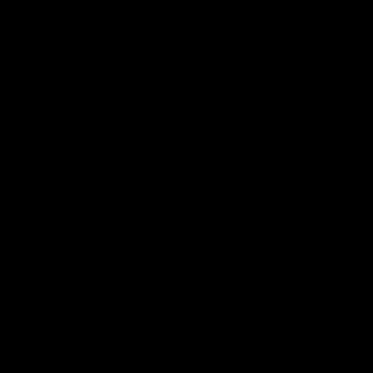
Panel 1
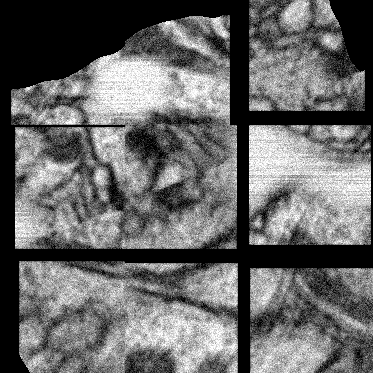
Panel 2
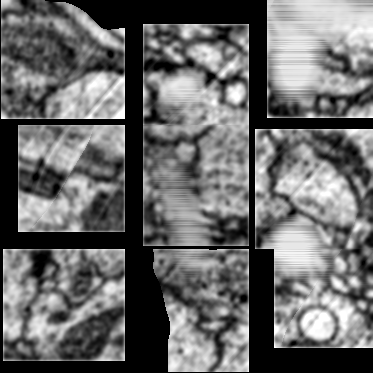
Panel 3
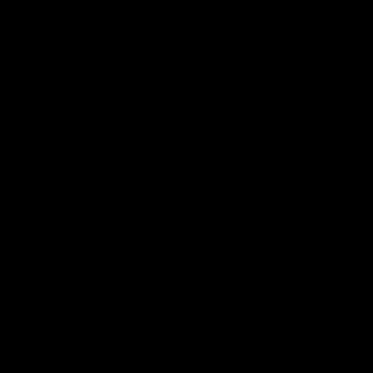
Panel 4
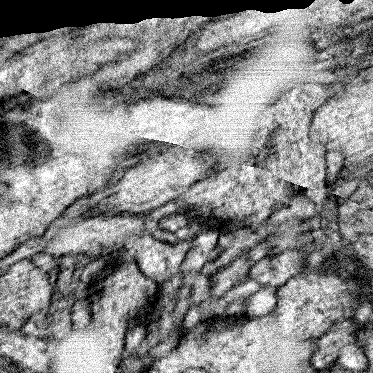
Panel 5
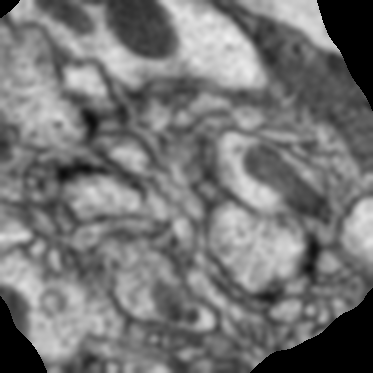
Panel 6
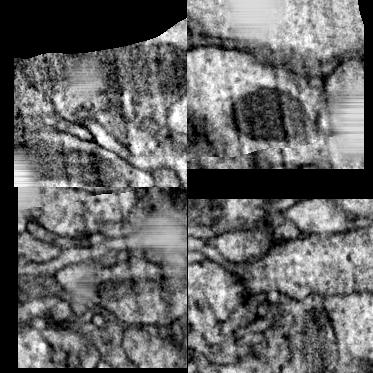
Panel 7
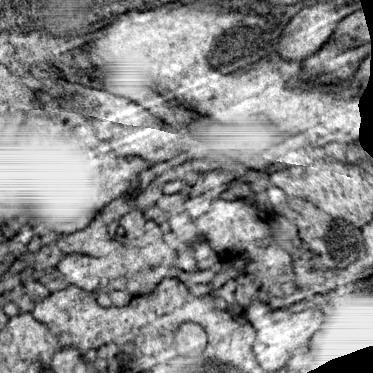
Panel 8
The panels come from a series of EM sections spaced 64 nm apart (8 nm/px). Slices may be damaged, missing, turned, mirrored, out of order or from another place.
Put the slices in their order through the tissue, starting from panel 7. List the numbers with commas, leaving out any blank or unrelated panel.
7, 6, 8, 3, 5, 2

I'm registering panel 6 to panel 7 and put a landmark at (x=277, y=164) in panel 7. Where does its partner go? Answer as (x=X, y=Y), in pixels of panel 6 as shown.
(x=121, y=81)

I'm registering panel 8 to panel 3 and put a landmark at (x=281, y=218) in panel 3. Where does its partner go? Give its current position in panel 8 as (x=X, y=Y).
(x=139, y=178)

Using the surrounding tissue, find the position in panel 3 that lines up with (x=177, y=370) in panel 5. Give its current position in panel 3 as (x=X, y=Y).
(x=334, y=311)

